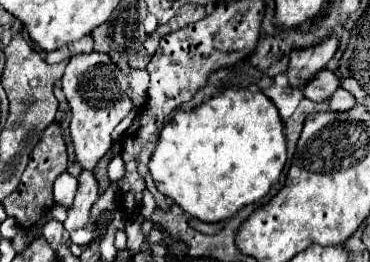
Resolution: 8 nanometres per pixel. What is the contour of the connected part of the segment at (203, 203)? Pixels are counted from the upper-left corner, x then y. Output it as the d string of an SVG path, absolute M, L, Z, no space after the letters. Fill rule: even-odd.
M230 87L192 111L178 111L162 129L156 151L150 159L150 173L158 191L180 205L188 215L218 223L234 217L244 205L260 201L280 179L286 165L284 123L276 105L254 87Z

